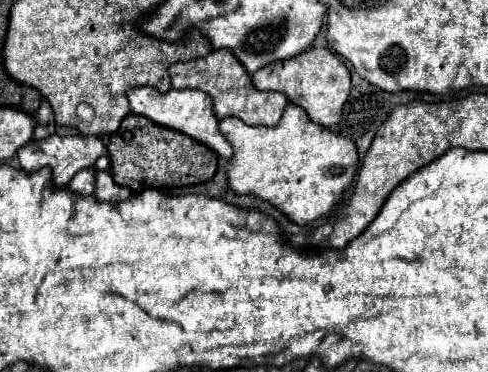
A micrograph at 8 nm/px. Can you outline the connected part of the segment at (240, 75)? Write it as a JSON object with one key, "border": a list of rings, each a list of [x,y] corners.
{"border":[[[228,49],[210,51],[206,57],[198,57],[192,61],[174,63],[168,71],[172,89],[198,89],[202,93],[208,93],[212,97],[214,113],[218,119],[238,117],[248,125],[276,125],[282,117],[284,107],[288,105],[288,99],[282,93],[254,89],[250,75],[242,67],[242,63],[232,53],[228,53]]]}

